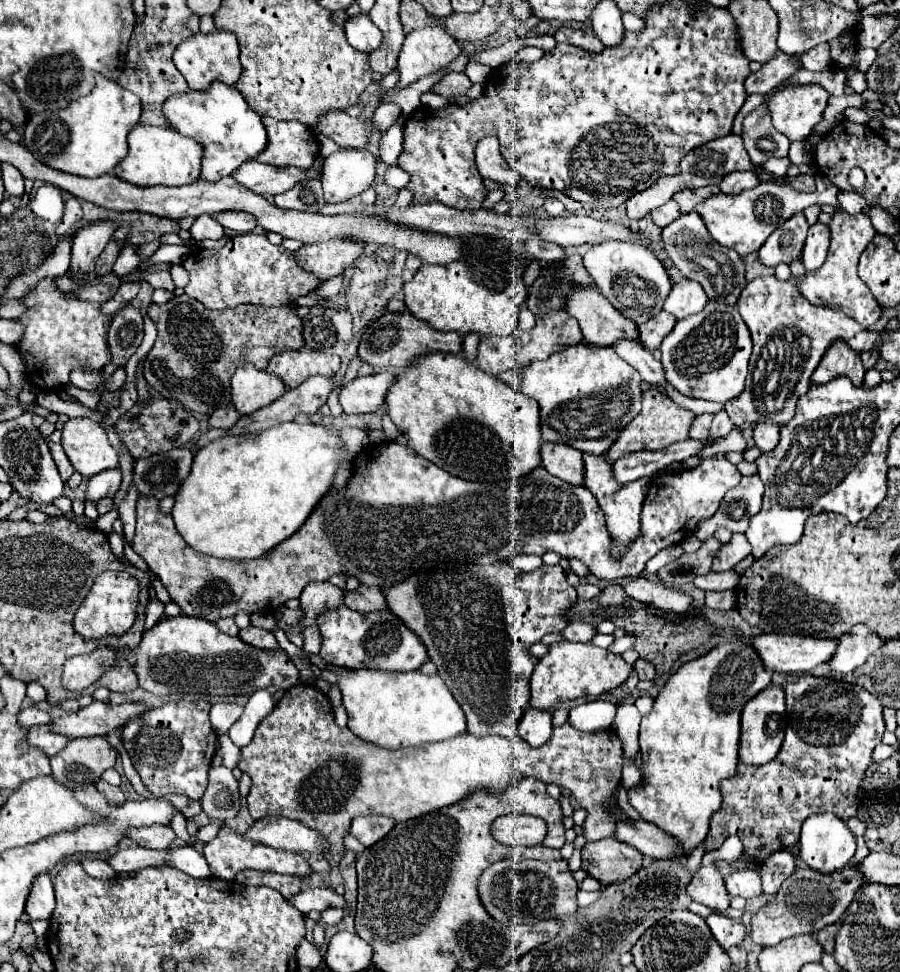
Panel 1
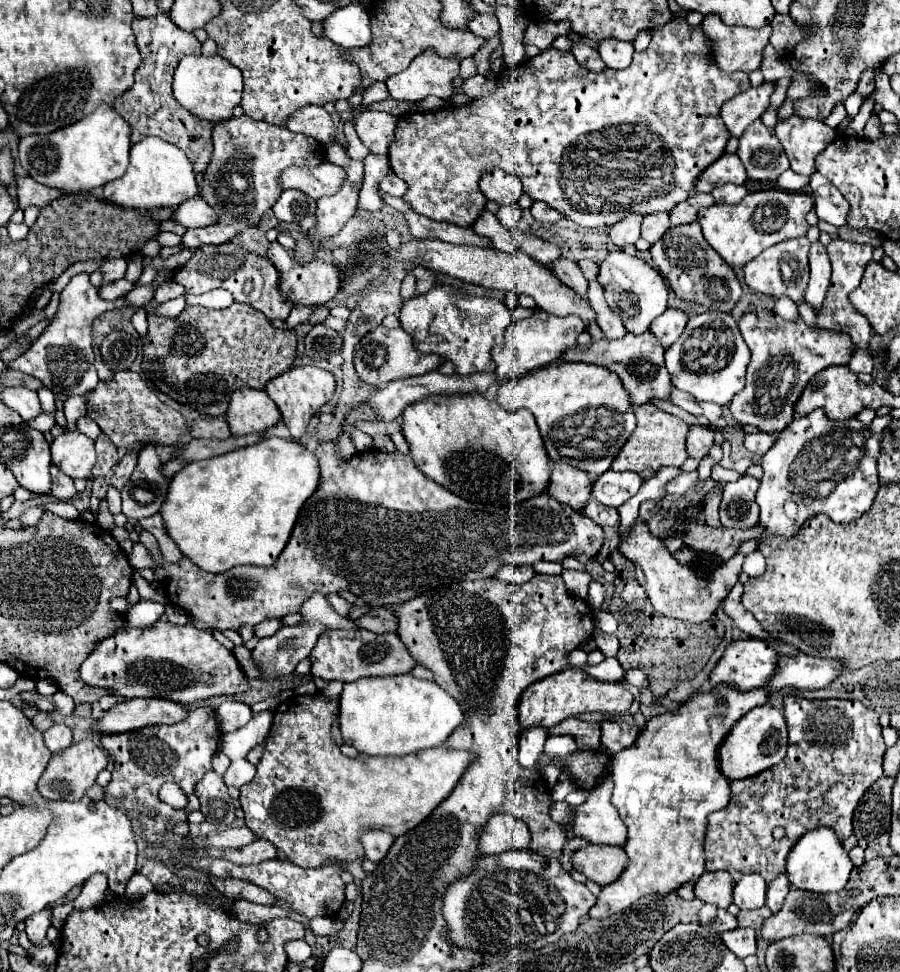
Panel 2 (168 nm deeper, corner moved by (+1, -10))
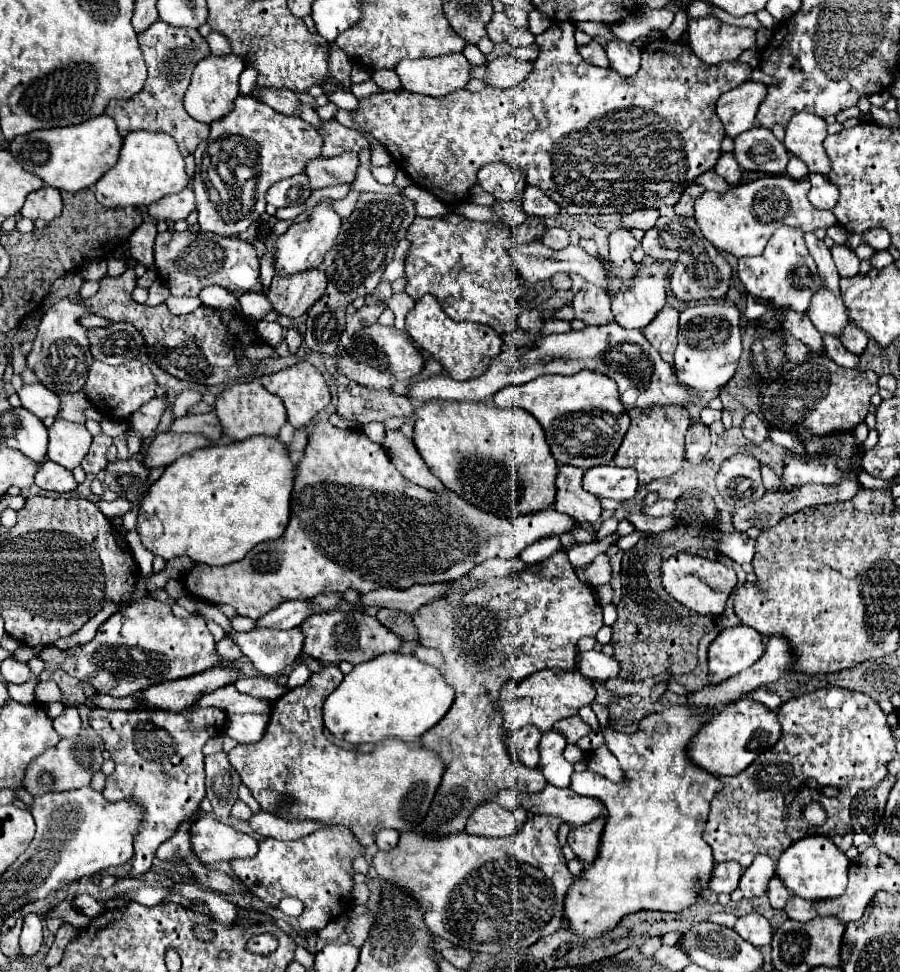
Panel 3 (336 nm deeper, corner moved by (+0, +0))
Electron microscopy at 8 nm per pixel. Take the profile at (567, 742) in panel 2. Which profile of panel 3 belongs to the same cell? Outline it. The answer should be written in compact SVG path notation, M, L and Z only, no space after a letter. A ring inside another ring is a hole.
M555 730L543 734L539 742L539 754L541 754L539 770L543 772L549 784L559 788L569 786L569 778L573 774L573 766L569 766L569 762L563 758L565 746L567 746L565 738Z

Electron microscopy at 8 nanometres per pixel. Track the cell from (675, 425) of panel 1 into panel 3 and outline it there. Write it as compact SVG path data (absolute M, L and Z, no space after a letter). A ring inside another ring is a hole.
M661 406L647 410L629 410L631 426L613 458L615 466L635 468L639 472L639 486L647 486L657 478L673 476L683 464L683 438L691 424L691 416L681 406Z

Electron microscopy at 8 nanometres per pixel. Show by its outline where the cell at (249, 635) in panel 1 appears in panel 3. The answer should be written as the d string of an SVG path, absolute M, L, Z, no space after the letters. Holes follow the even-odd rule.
M223 638L221 642L217 642L217 654L225 662L237 662L243 656L241 650L239 650L239 646L231 638Z

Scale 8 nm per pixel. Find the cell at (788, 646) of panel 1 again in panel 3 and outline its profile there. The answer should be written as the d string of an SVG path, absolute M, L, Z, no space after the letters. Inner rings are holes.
M749 626L725 628L709 646L709 684L719 684L753 666L765 652L763 636Z

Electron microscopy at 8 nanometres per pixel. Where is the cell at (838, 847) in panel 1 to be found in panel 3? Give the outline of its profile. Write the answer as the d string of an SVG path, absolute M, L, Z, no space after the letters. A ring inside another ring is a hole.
M807 836L795 842L795 846L783 852L777 860L777 876L781 878L781 882L795 896L801 896L805 900L825 900L843 894L843 890L847 888L847 868L847 856L827 836Z

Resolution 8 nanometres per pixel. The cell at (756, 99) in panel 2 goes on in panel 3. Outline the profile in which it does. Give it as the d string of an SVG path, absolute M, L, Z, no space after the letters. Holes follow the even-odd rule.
M747 80L719 96L715 102L715 114L723 122L729 138L735 138L755 126L755 116L765 94L765 84Z

